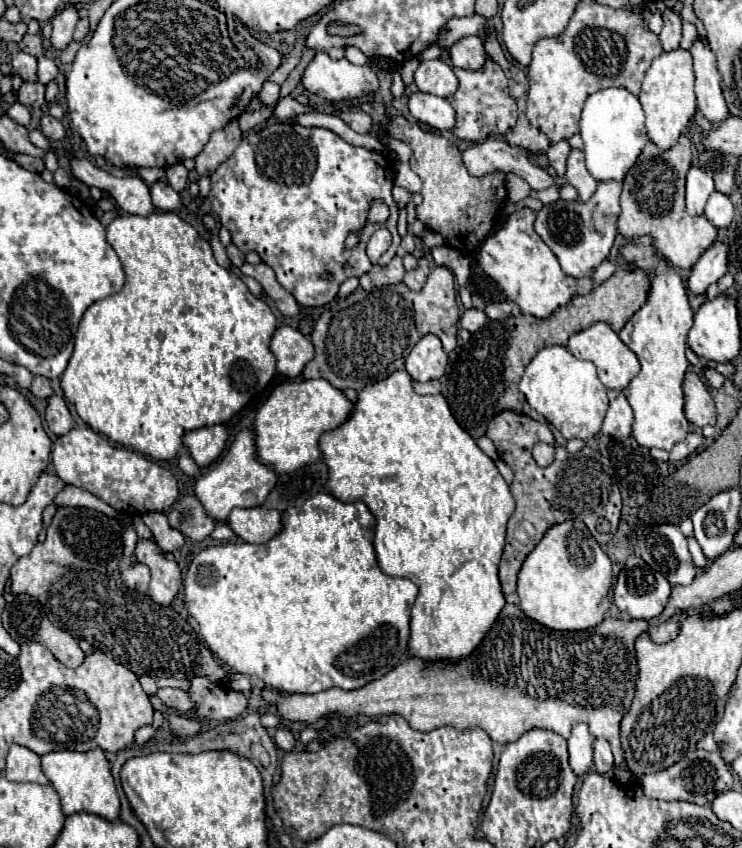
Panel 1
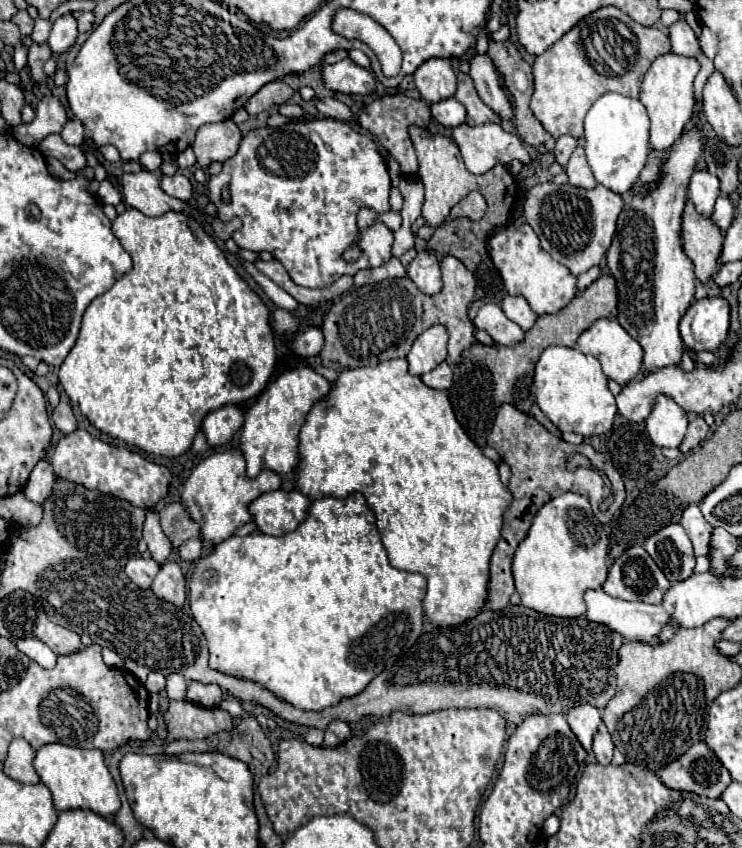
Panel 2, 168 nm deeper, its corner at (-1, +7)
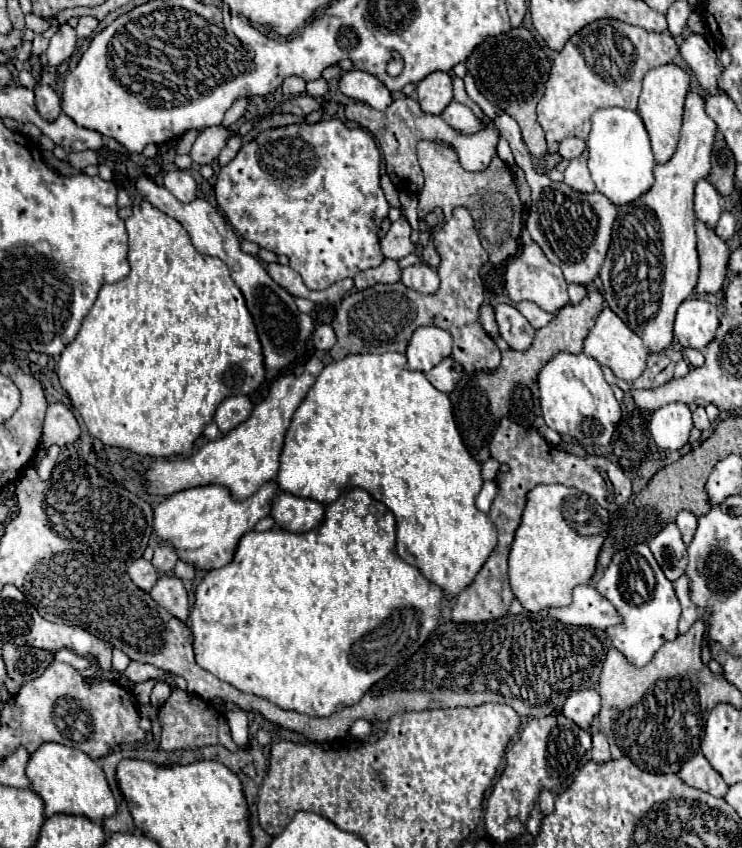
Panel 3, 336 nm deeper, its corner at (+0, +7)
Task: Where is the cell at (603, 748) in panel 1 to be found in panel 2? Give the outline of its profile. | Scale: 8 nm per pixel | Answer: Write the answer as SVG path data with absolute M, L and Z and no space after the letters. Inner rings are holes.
M598 731L594 735L594 755L596 755L598 763L608 765L612 761L612 751L614 751L614 743L612 743L610 735L606 731Z

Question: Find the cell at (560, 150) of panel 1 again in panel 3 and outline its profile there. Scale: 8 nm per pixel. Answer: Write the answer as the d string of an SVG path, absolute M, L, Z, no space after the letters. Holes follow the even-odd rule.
M567 137L559 145L559 155L565 157L565 159L575 159L575 157L579 157L585 151L585 147L587 147L587 143L583 139L579 139L579 137Z

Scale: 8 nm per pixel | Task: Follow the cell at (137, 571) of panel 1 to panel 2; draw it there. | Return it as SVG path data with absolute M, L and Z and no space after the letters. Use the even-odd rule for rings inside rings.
M132 557L128 559L124 571L126 575L140 587L140 589L148 589L152 585L152 579L156 577L160 565L154 559L144 559L144 557Z

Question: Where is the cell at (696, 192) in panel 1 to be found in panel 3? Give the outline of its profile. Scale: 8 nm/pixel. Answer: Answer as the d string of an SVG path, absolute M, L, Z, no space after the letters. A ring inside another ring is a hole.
M701 179L695 187L695 213L697 213L697 221L707 223L707 227L711 229L715 229L715 223L723 213L721 195L707 179Z

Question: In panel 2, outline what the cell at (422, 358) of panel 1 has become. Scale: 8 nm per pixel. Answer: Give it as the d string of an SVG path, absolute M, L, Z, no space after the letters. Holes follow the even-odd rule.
M442 325L428 327L412 345L408 353L410 373L412 375L424 375L432 371L436 365L440 365L446 359L446 343L448 343L448 331Z

